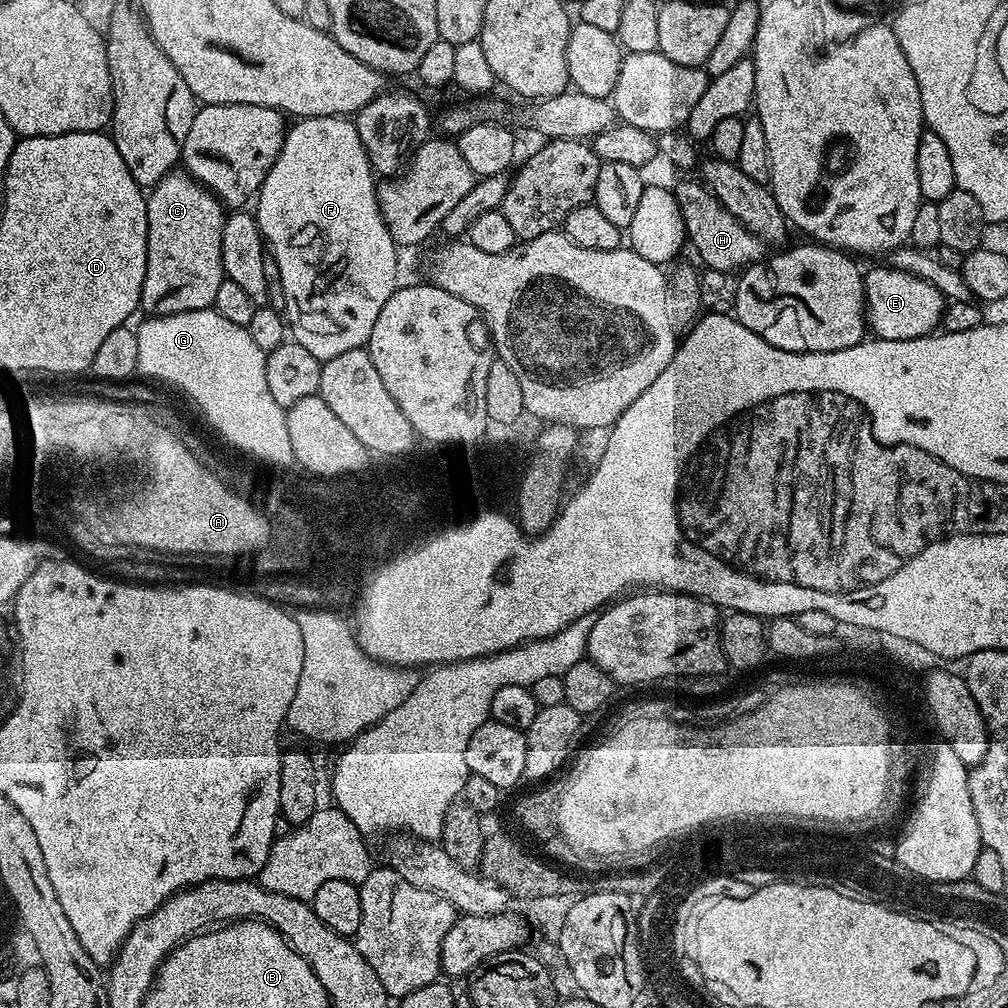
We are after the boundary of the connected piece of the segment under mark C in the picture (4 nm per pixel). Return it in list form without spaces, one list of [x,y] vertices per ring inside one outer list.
[[[183,170],[163,176],[146,199],[146,278],[142,282],[139,311],[150,317],[211,308],[218,286],[226,279],[222,266],[225,205]]]

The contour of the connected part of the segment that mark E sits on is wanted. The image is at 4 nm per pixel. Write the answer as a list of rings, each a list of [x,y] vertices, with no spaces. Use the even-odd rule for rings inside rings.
[[[885,266],[863,273],[866,324],[873,337],[882,340],[913,340],[931,336],[941,327],[946,299],[930,282],[902,269]]]

